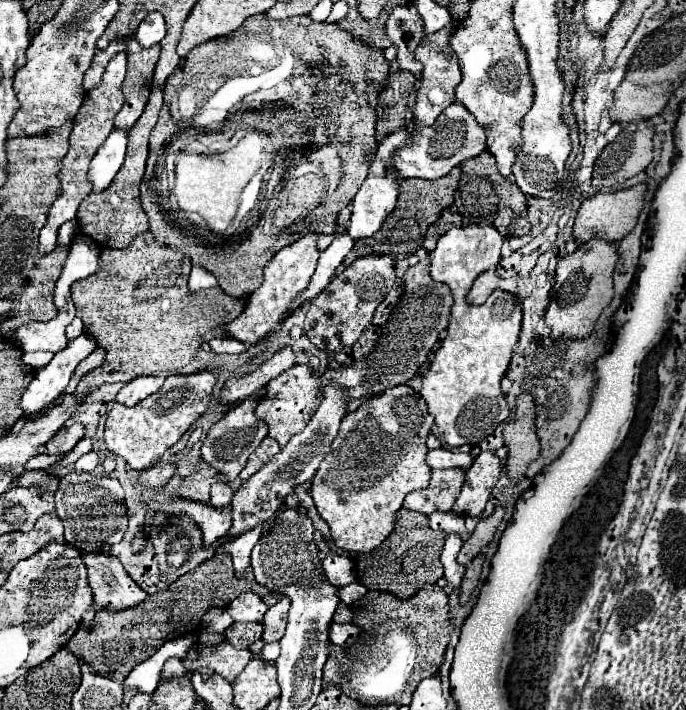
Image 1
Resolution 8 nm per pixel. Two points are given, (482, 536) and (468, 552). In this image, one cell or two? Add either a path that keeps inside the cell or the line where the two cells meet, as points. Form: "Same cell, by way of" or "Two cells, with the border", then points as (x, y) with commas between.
Same cell, by way of (476, 545)

